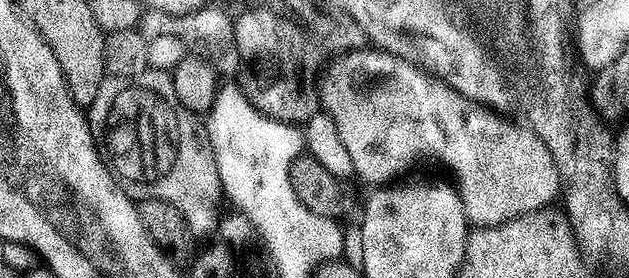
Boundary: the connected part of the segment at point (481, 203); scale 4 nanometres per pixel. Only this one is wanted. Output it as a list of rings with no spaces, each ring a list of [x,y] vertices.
[[[362,47],[350,52],[340,52],[335,62],[321,73],[318,82],[319,100],[322,108],[337,123],[337,135],[353,159],[355,177],[368,181],[371,187],[383,187],[418,161],[432,157],[455,176],[454,188],[463,201],[464,214],[475,227],[500,225],[520,217],[522,213],[533,213],[552,204],[560,196],[559,175],[554,161],[531,128],[514,125],[498,117],[491,109],[470,101],[466,92],[460,92],[443,79],[428,75],[416,62],[408,61],[383,48]]]

